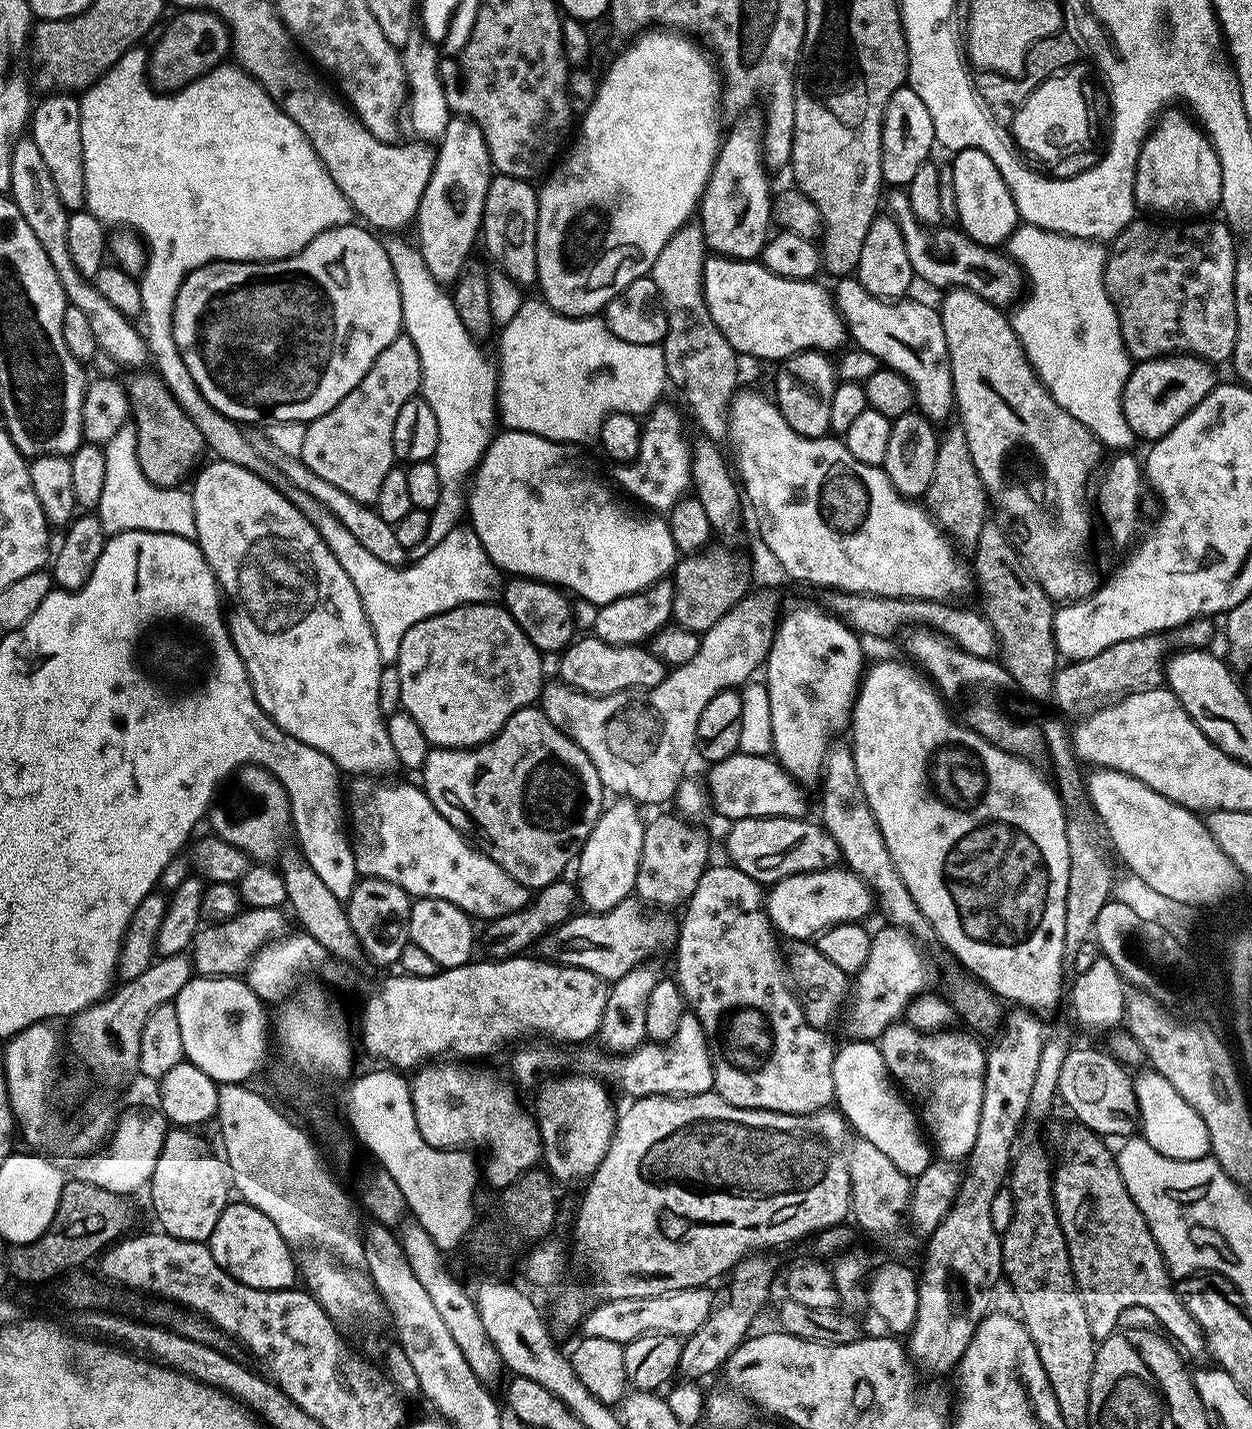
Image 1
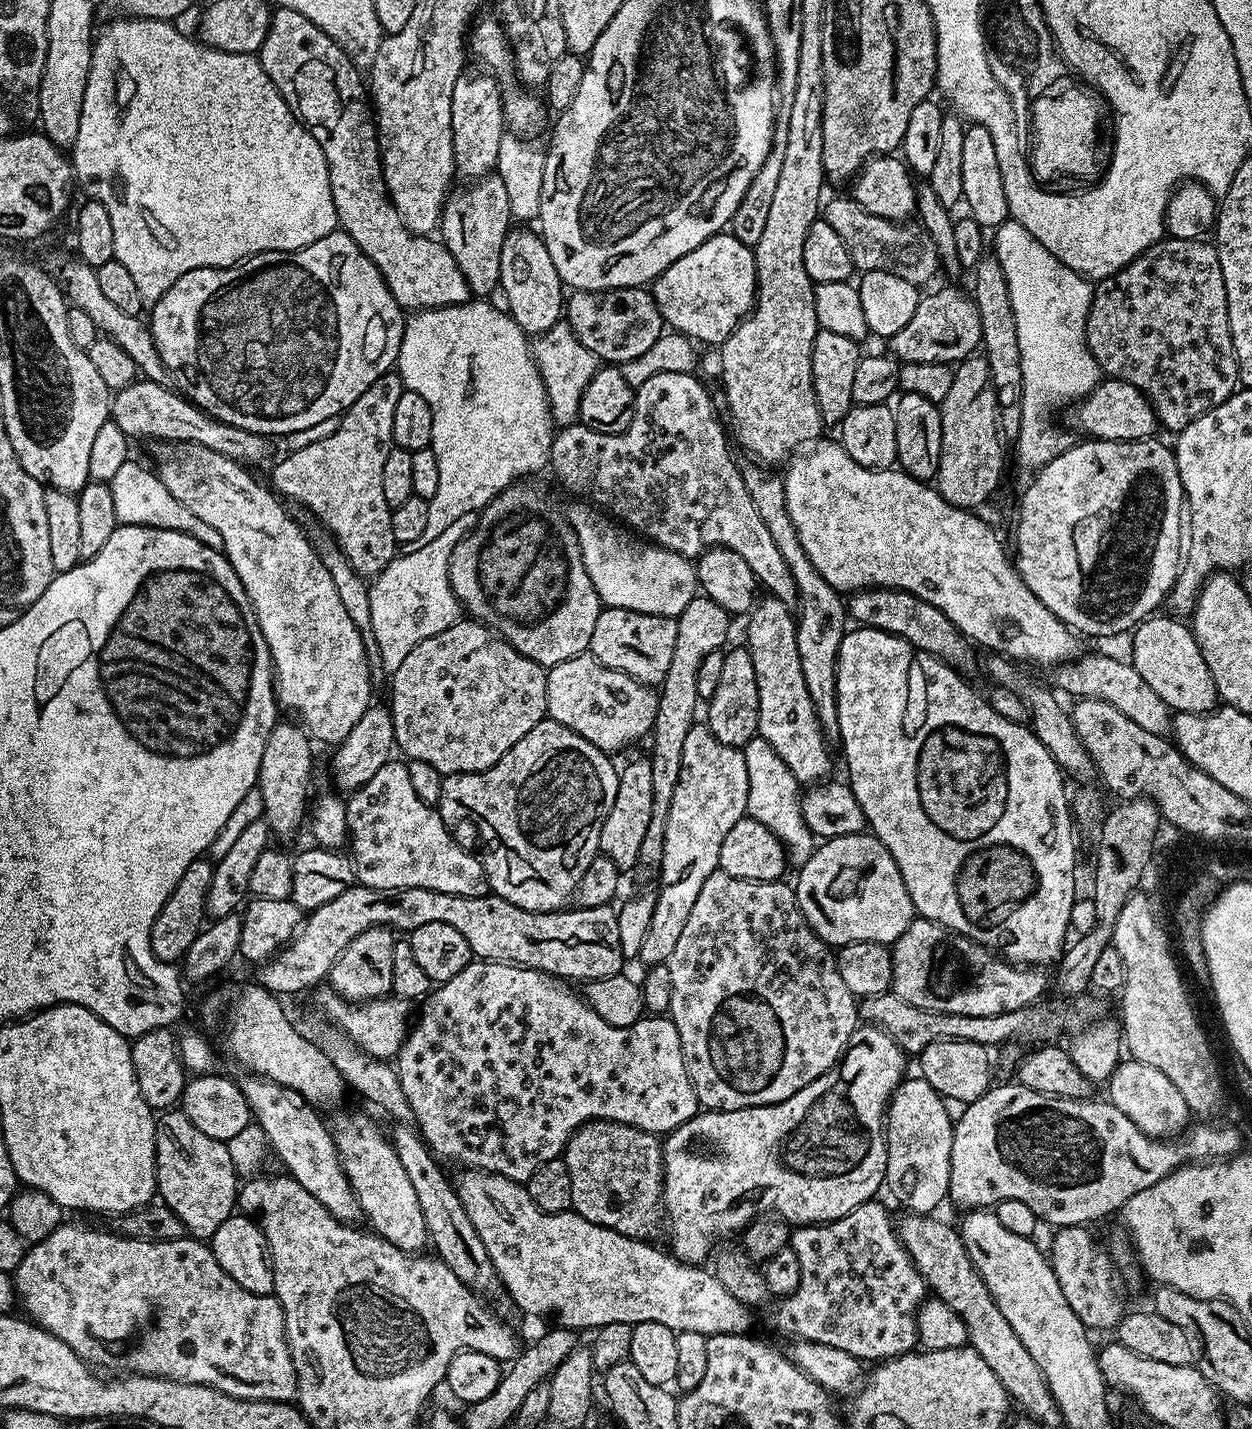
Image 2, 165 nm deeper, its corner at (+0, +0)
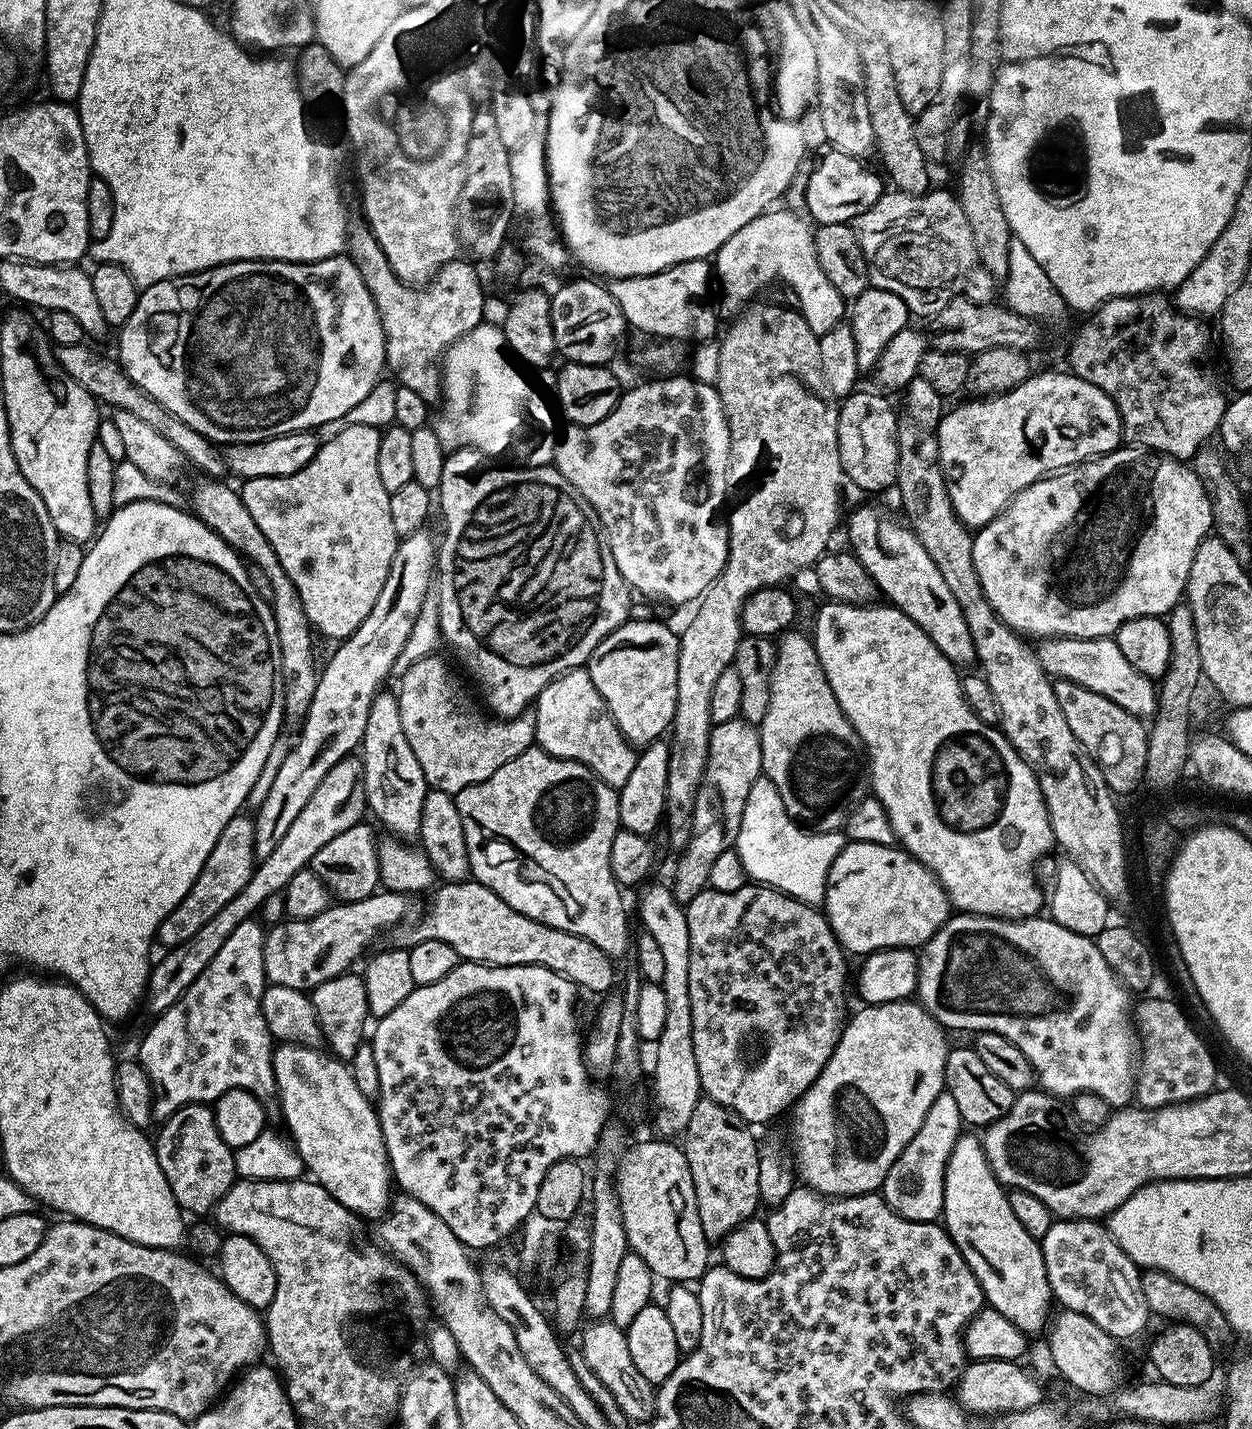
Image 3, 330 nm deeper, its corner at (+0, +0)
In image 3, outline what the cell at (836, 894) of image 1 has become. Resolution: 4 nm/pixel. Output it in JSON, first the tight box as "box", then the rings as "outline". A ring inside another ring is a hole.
{"box":[822,842,950,954],"outline":[[[874,842],[845,843],[828,871],[822,911],[828,917],[836,941],[845,953],[867,954],[880,948],[919,949],[947,922],[950,915],[948,895],[939,880],[922,862],[899,846]]]}

